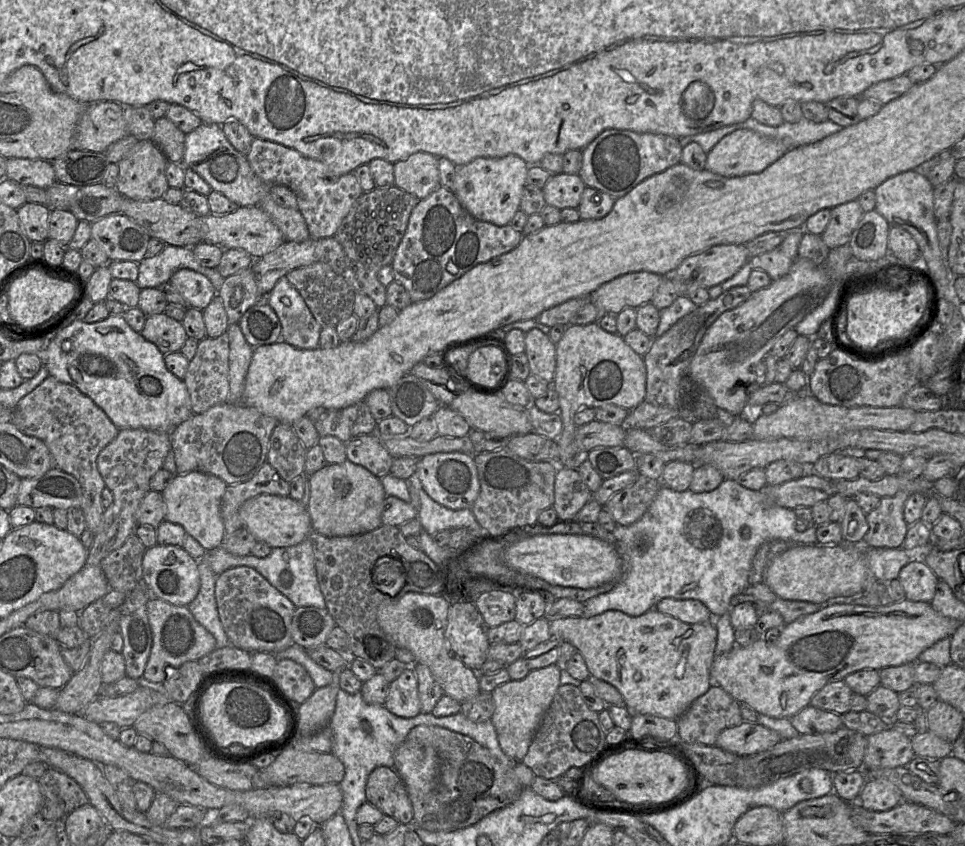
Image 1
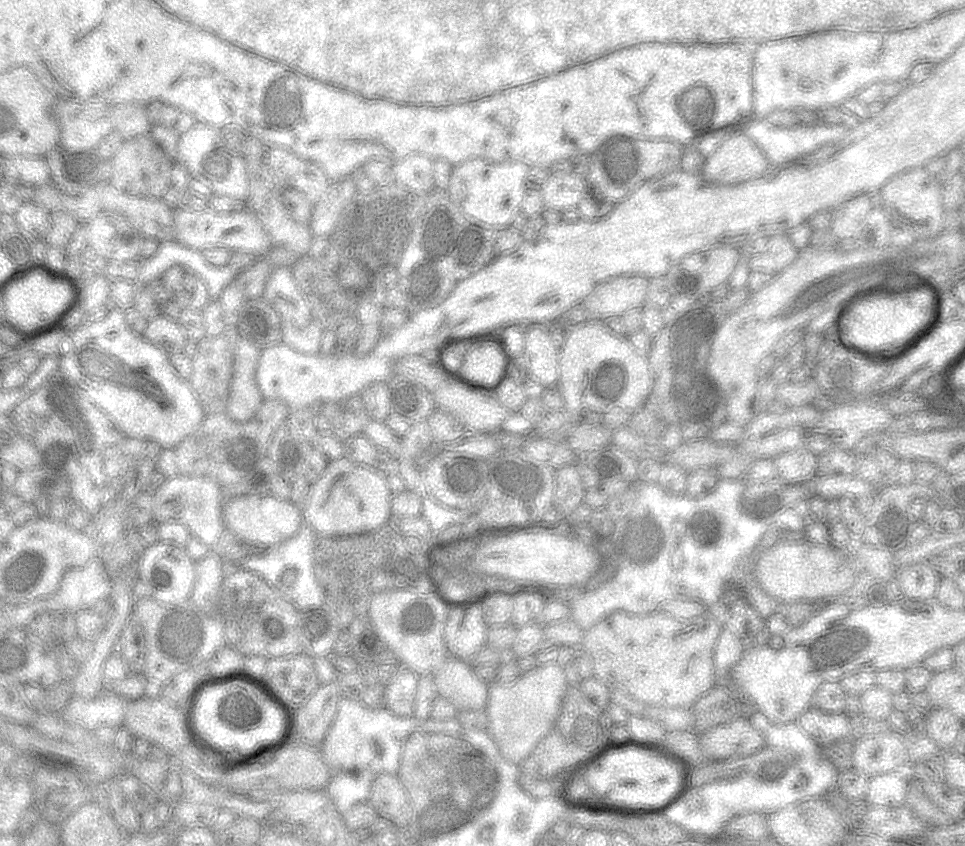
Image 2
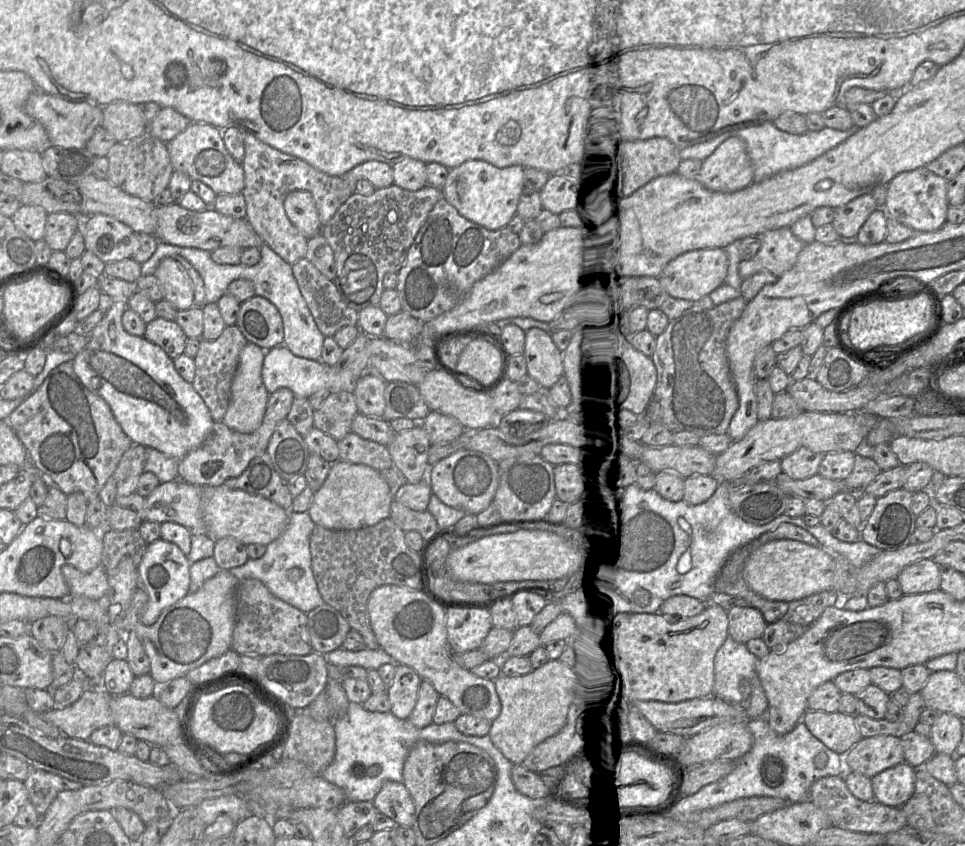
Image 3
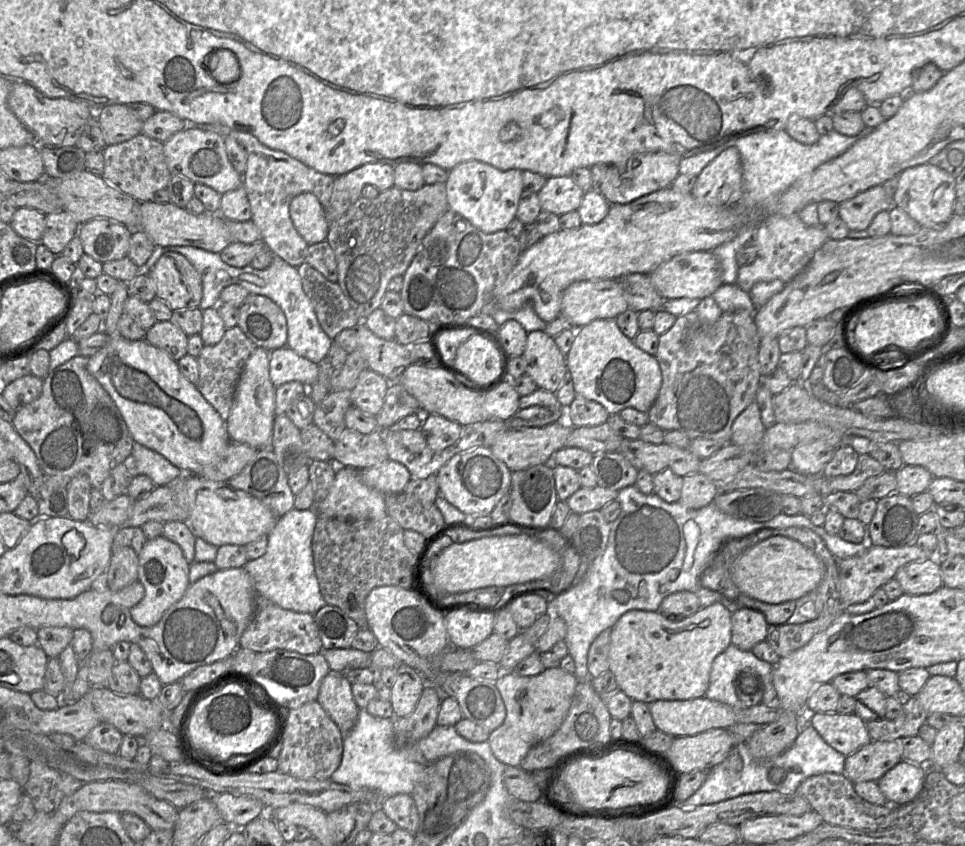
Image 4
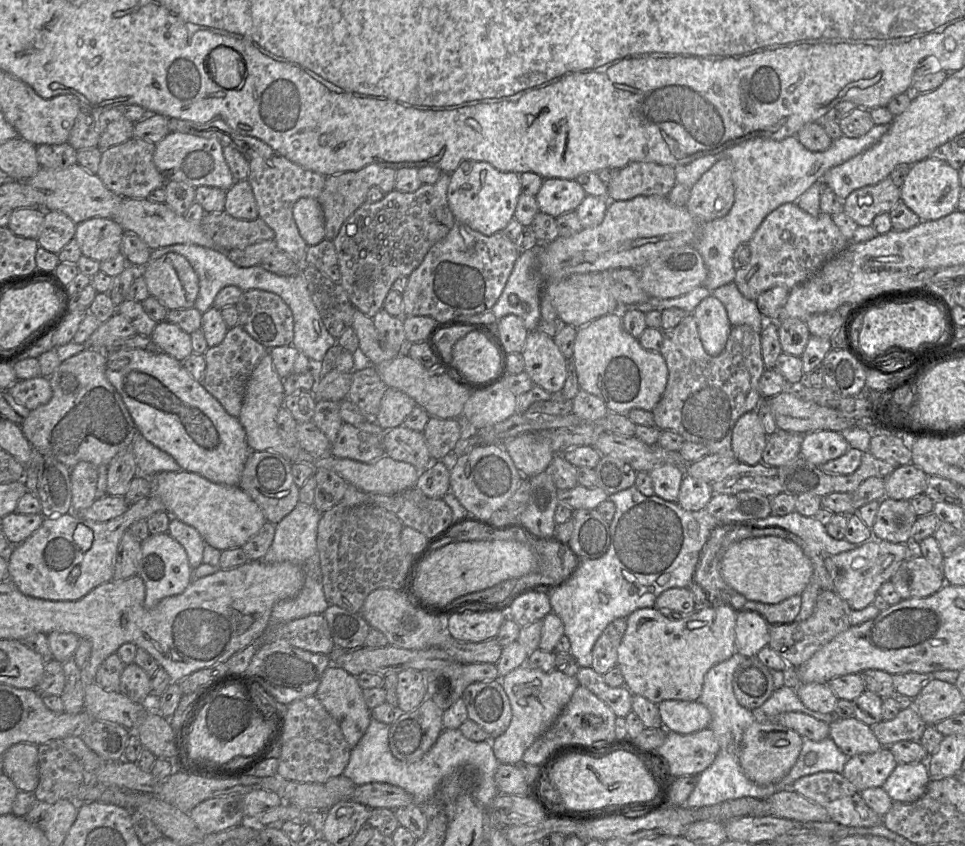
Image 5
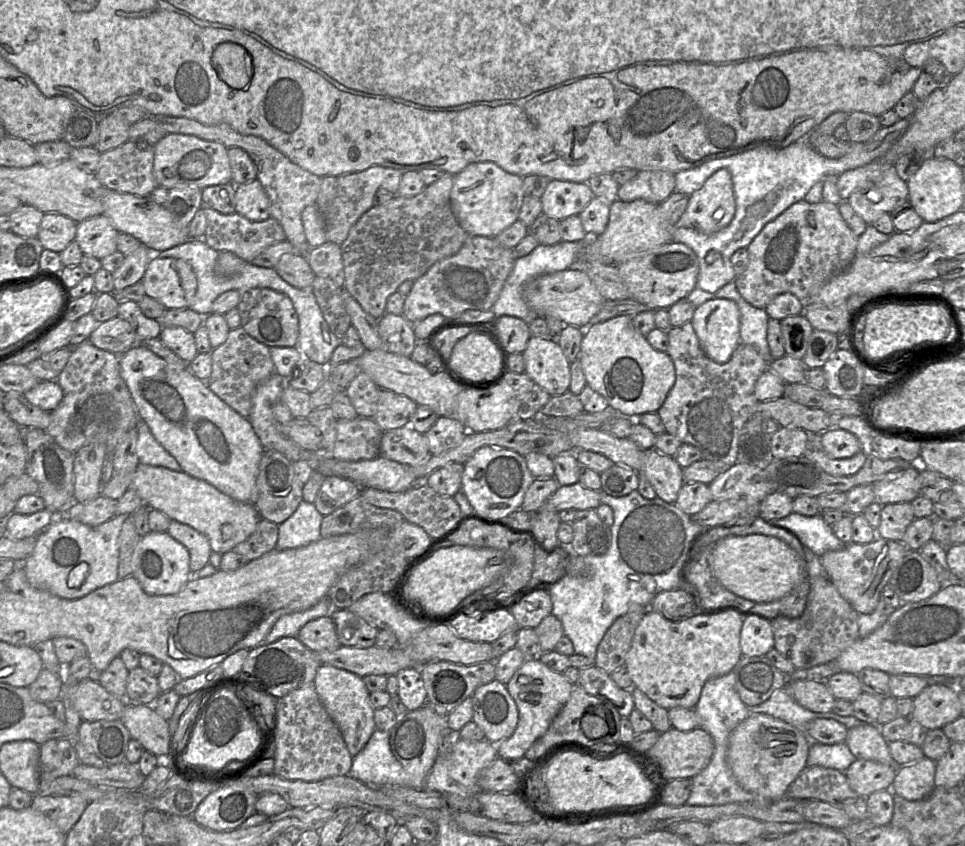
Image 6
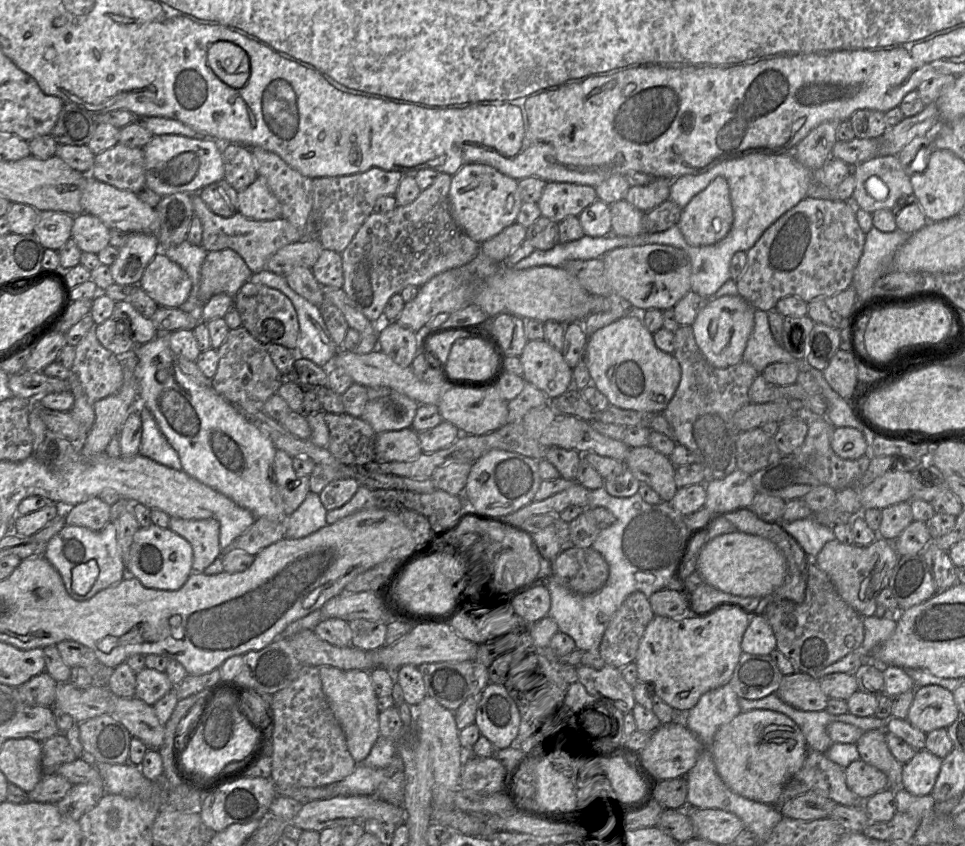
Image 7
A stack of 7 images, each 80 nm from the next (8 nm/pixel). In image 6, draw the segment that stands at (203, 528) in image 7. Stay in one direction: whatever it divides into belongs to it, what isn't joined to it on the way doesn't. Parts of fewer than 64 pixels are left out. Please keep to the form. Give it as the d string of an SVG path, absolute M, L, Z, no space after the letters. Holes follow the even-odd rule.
M176 520L170 521L166 532L187 548L191 571L197 572L208 564L212 550L207 536Z

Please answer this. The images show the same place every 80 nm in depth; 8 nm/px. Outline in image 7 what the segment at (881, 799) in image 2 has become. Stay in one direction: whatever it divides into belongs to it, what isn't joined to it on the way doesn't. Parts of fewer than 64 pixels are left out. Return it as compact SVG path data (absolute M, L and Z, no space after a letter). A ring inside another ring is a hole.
M924 749L920 752L917 752L914 758L909 763L903 765L903 789L914 796L930 795L939 775L941 764L942 759L930 753L929 751Z

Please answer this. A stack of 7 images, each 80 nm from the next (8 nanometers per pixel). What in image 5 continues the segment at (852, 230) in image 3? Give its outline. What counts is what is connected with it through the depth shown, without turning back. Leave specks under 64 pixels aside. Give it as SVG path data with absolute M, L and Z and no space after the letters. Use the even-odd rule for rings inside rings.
M888 176L877 184L852 191L843 200L843 211L857 225L869 226L877 215L889 213L900 200L900 187Z

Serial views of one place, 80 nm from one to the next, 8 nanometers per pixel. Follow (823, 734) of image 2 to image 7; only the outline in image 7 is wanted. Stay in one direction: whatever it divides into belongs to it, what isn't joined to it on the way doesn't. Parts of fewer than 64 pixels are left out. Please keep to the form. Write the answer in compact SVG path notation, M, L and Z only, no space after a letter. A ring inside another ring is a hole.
M885 730L865 731L855 745L859 752L859 760L877 768L887 776L887 789L893 792L903 789L903 764L891 754L887 746Z

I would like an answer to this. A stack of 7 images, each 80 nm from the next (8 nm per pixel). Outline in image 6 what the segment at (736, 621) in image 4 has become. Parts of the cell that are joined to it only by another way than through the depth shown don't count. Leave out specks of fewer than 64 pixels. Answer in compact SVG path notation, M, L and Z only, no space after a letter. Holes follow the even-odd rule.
M750 613L744 616L740 632L742 656L764 656L774 648L774 634L769 619Z

